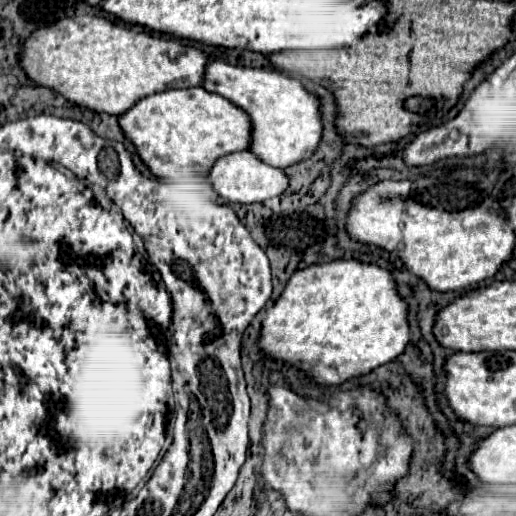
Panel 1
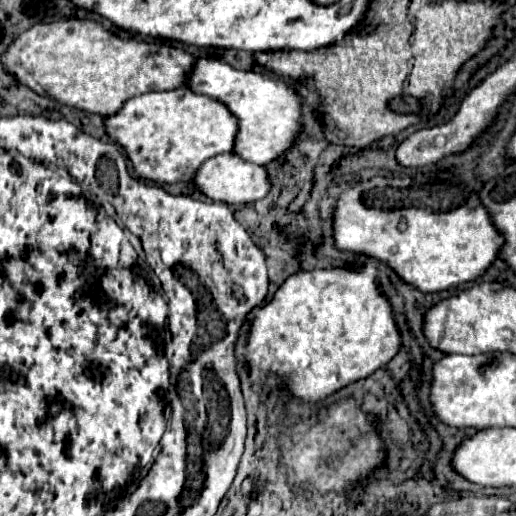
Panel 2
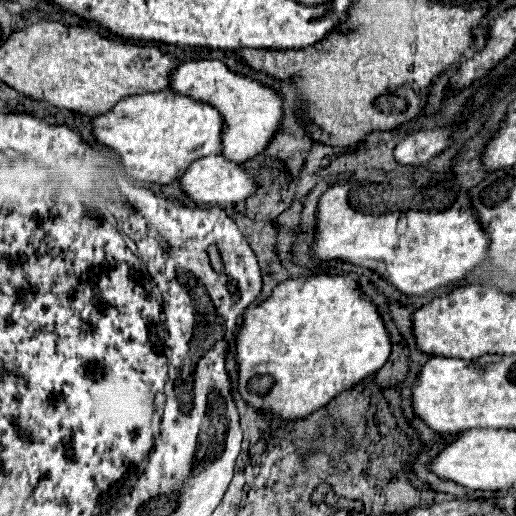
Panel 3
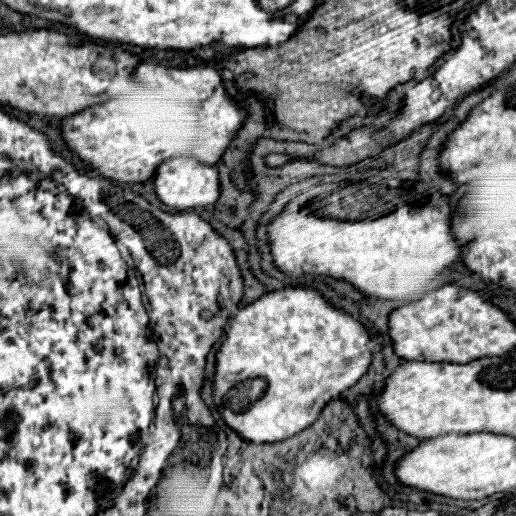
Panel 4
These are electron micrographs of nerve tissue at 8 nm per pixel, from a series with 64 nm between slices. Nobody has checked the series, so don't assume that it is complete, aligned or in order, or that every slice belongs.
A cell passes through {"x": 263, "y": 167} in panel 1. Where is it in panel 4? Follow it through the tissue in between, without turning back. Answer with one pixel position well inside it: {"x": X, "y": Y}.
{"x": 186, "y": 182}

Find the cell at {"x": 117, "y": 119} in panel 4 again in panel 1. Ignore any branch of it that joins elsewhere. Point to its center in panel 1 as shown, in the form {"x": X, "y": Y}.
{"x": 179, "y": 134}

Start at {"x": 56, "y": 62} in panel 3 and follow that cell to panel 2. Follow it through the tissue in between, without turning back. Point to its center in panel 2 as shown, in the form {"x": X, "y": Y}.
{"x": 80, "y": 64}

